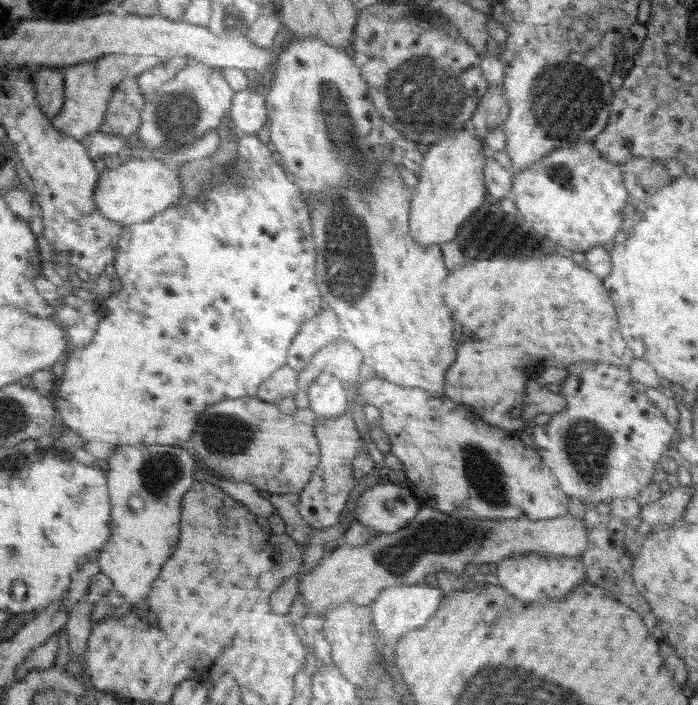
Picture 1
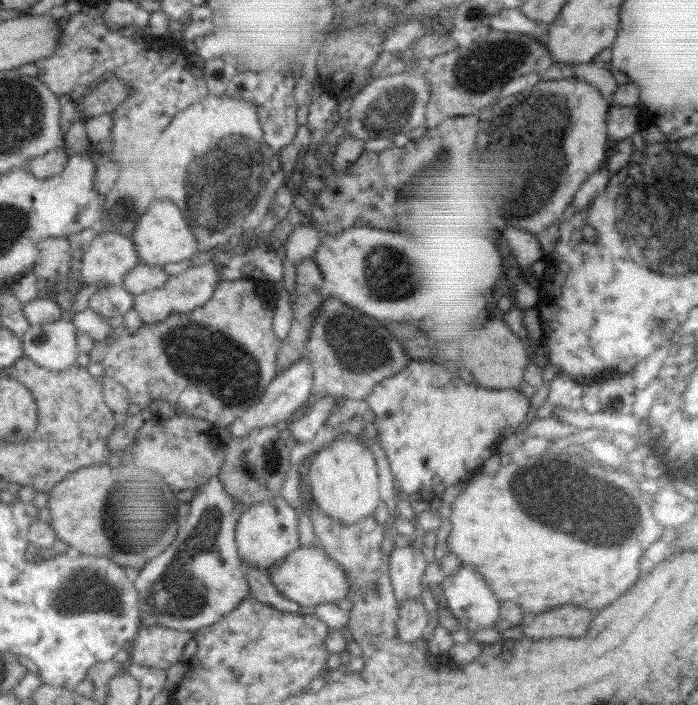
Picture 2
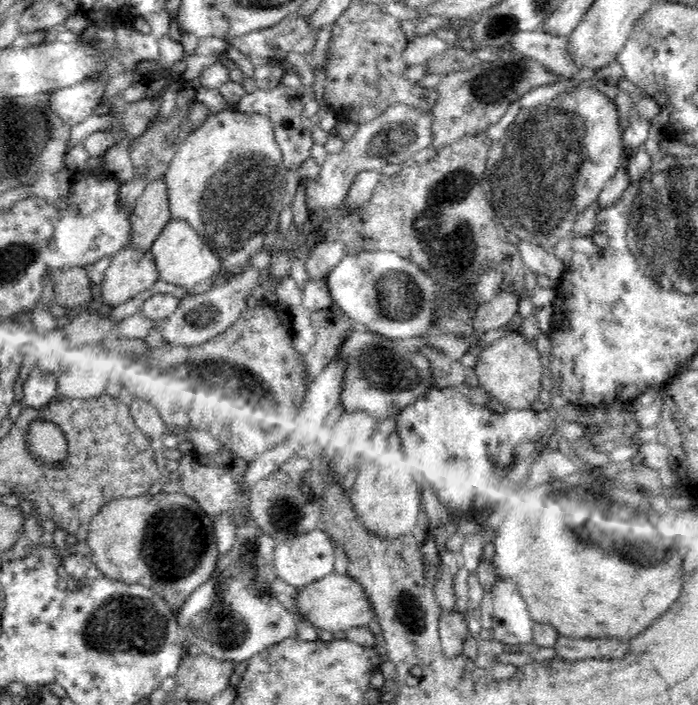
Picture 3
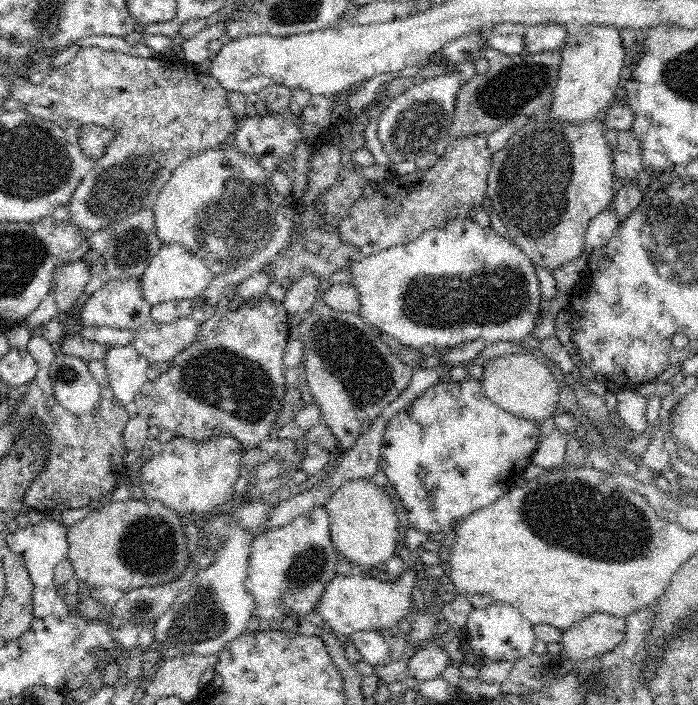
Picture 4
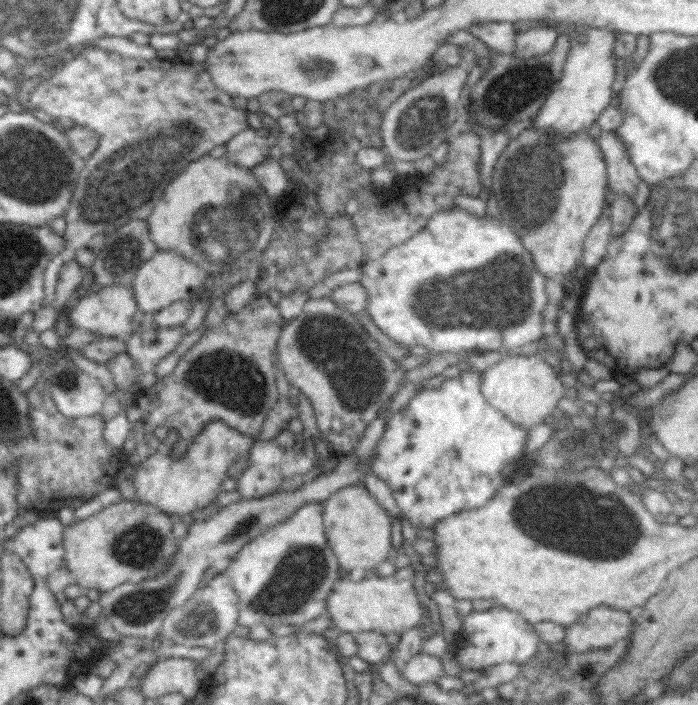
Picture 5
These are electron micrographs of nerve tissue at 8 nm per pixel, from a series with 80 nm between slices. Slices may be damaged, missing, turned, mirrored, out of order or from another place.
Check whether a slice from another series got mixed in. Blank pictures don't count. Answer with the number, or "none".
1

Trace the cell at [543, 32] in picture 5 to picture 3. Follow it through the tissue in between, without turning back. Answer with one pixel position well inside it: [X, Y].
[562, 22]

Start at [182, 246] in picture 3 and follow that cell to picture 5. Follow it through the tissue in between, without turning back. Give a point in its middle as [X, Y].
[168, 277]

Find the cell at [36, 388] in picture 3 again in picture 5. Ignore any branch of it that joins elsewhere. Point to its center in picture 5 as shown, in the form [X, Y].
[11, 363]

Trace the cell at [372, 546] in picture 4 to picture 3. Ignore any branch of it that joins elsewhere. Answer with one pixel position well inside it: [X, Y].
[388, 504]

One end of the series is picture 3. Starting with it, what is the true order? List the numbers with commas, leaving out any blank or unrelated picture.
3, 2, 4, 5

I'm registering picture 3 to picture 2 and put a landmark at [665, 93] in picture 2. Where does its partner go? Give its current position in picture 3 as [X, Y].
[675, 109]

